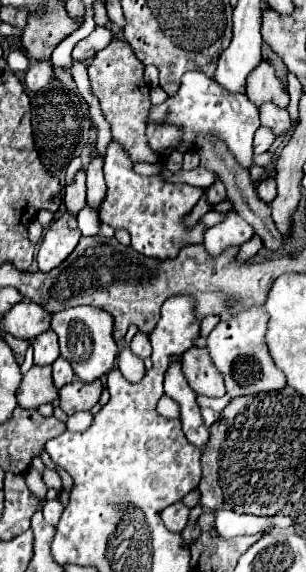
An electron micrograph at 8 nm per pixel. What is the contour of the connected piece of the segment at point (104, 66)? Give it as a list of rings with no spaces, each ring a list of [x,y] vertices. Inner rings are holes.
[[[114,38],[104,49],[99,51],[88,66],[88,76],[92,82],[92,90],[100,100],[104,118],[112,126],[112,136],[128,150],[132,162],[158,162],[158,154],[148,146],[146,126],[148,126],[148,110],[150,110],[150,88],[142,78],[144,64],[134,56],[132,48],[126,41]]]

